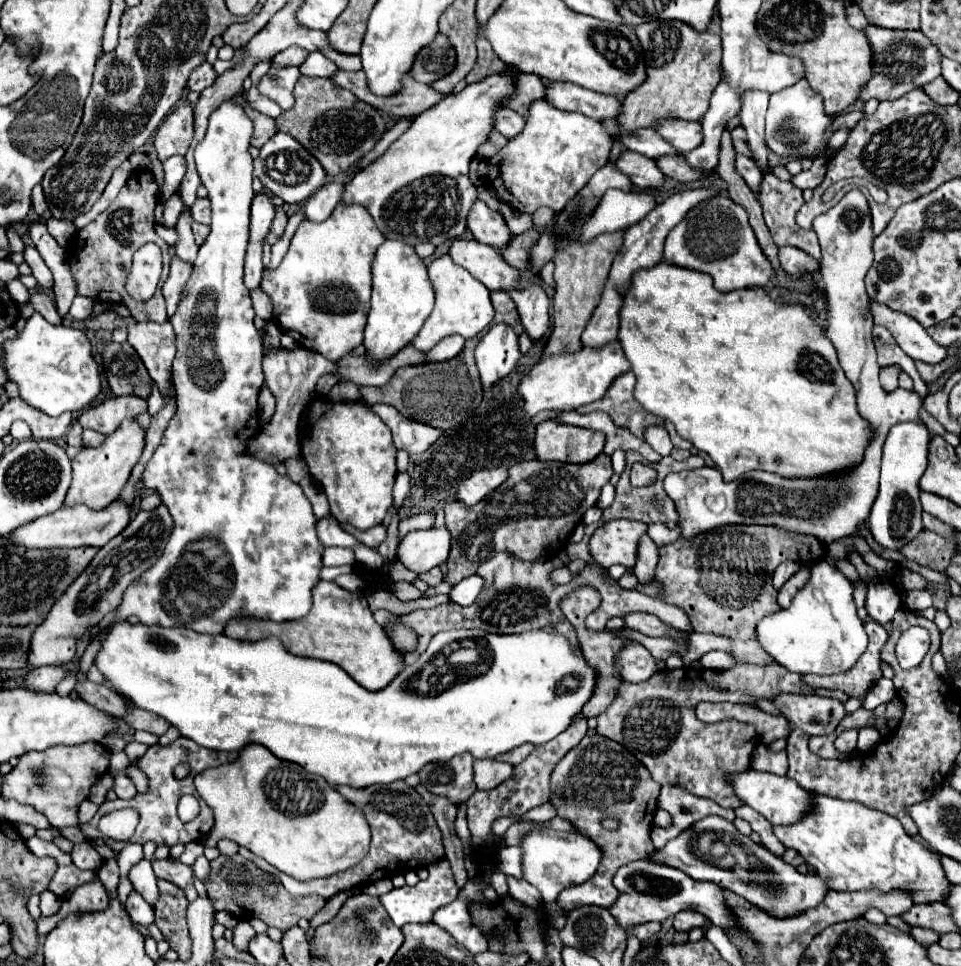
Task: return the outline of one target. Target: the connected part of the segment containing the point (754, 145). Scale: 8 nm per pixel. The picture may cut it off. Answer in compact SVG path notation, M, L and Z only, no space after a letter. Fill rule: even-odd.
M751 90L743 94L741 106L741 126L747 132L747 144L751 150L751 158L759 166L759 172L765 174L767 164L767 146L765 146L765 112L767 112L769 94Z

